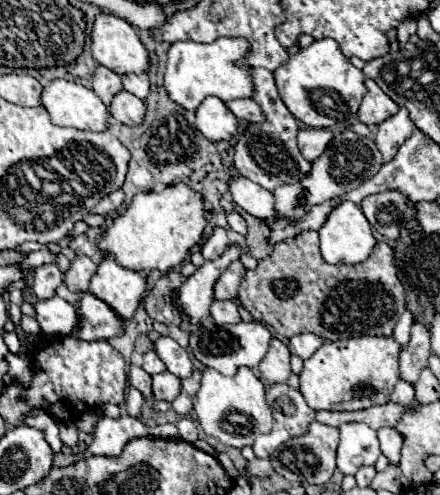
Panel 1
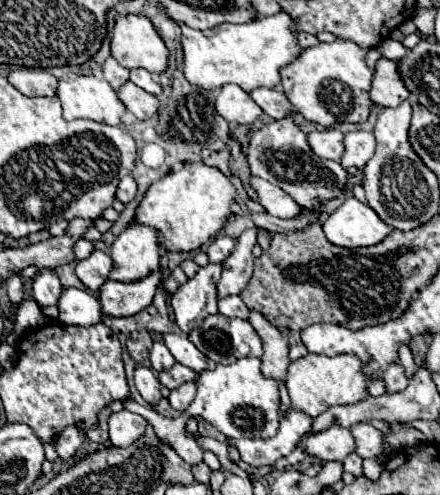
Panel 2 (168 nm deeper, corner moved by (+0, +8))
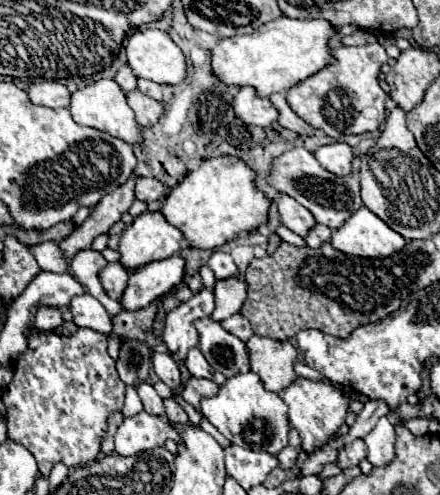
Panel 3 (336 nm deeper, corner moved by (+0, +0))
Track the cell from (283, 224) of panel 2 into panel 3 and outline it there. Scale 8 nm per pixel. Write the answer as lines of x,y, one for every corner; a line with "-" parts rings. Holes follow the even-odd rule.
316,224
308,236
306,236
306,242
310,248
320,248
324,242
330,242
330,236
332,236
332,230
324,224

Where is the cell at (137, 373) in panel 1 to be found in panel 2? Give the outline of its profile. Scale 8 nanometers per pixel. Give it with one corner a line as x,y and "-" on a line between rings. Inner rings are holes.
138,364
138,366
134,368
134,382
136,382
136,388
138,388
140,396
142,396
150,406
158,404
158,400
162,398
162,396
160,396
160,382
158,382
158,378
154,376
154,372
152,372
150,368

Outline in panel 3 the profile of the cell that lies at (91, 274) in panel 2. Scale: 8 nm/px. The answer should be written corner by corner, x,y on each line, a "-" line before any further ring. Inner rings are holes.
114,262
114,264
108,264
102,272
100,272
100,282
104,286
104,290
108,292
110,298
114,300
120,300
126,284
128,284
128,272
122,264

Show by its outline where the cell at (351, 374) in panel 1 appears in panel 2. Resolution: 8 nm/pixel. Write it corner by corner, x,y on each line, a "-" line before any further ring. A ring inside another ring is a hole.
306,354
304,358
290,364
286,386
290,392
292,406
316,418
332,404
356,404
366,400
368,394
368,376
364,376
364,364
356,360
356,356
318,356

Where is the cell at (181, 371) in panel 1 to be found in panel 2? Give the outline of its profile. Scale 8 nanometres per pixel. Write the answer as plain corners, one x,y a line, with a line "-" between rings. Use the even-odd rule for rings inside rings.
164,334
164,344
172,352
176,362
192,368
194,372
202,372
206,368
206,356
186,336

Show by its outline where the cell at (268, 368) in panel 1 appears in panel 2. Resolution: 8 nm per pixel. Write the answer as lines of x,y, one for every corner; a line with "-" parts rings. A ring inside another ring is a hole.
250,310
250,324
258,332
264,356
262,356
262,374
266,378
284,382
284,376
288,374
288,336
284,336
276,326
272,326
260,312

